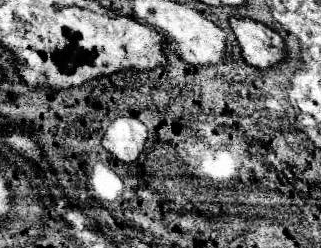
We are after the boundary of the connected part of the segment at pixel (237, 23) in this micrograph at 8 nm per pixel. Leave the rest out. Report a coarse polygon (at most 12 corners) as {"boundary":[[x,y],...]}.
{"boundary":[[250,18],[228,24],[250,66],[268,68],[284,58],[280,34]]}

